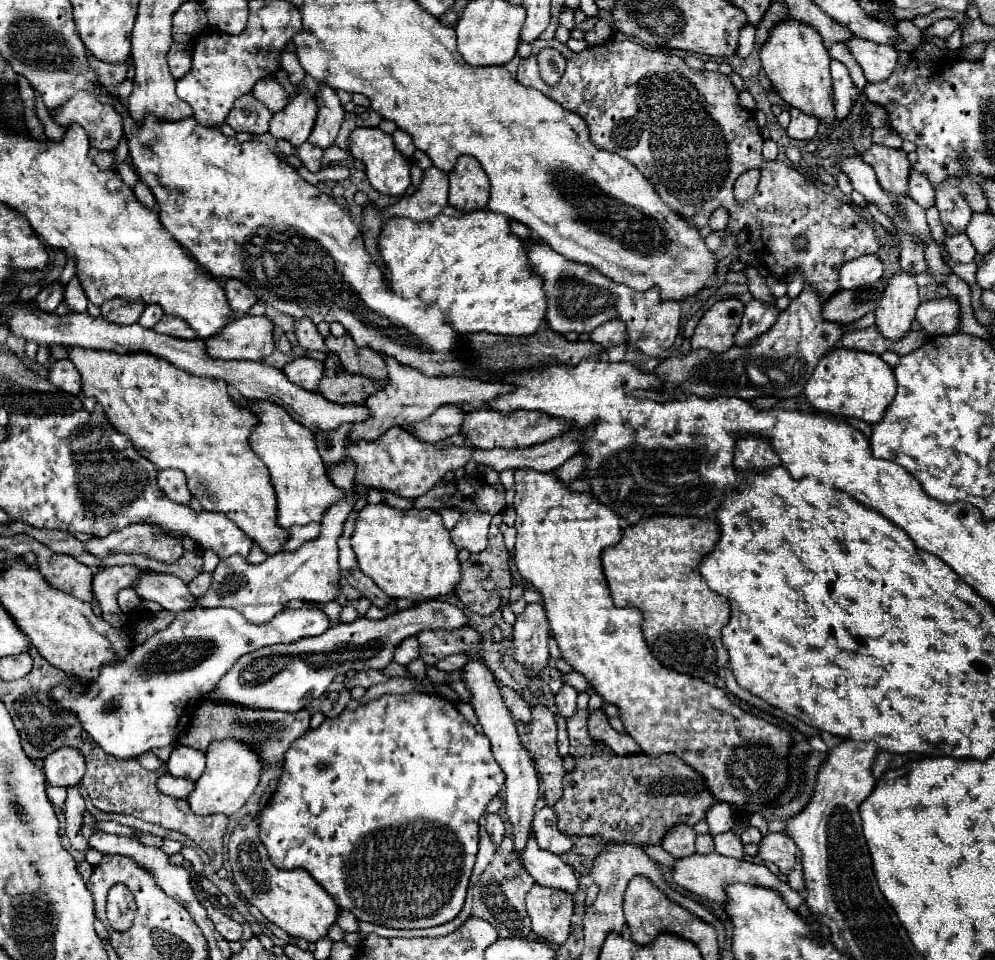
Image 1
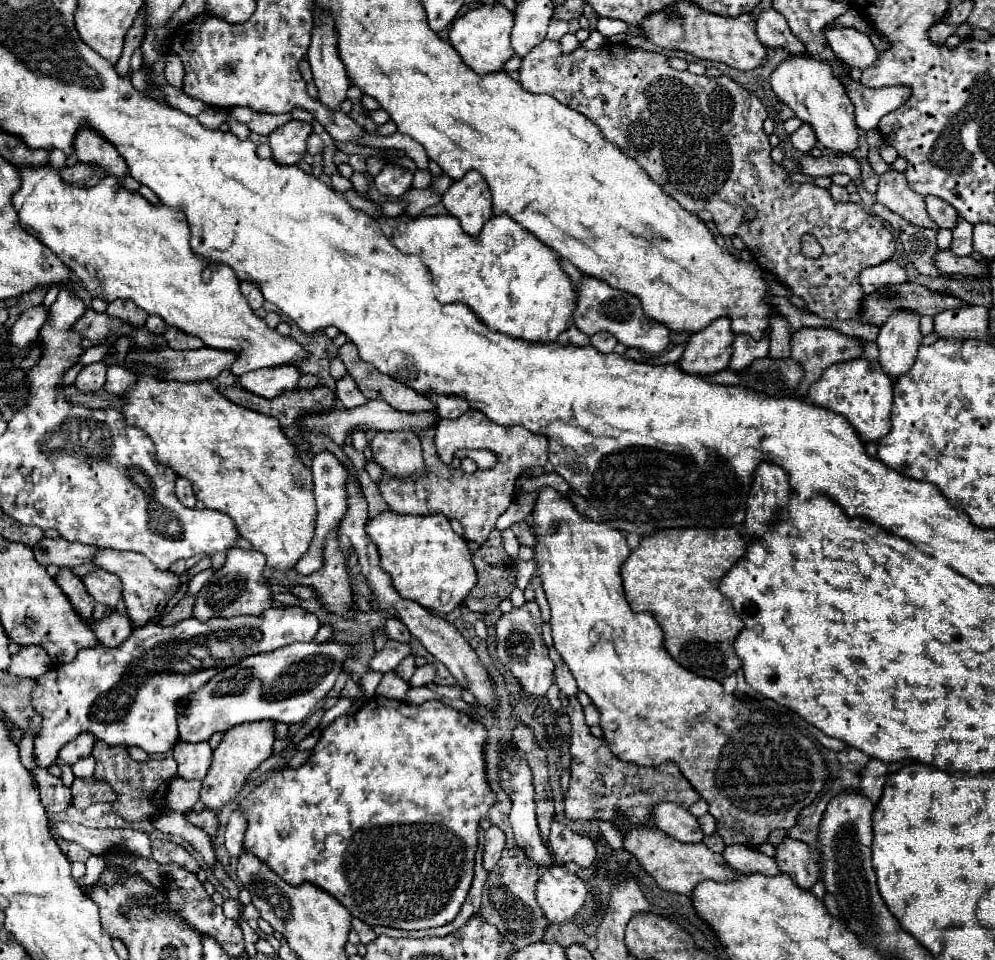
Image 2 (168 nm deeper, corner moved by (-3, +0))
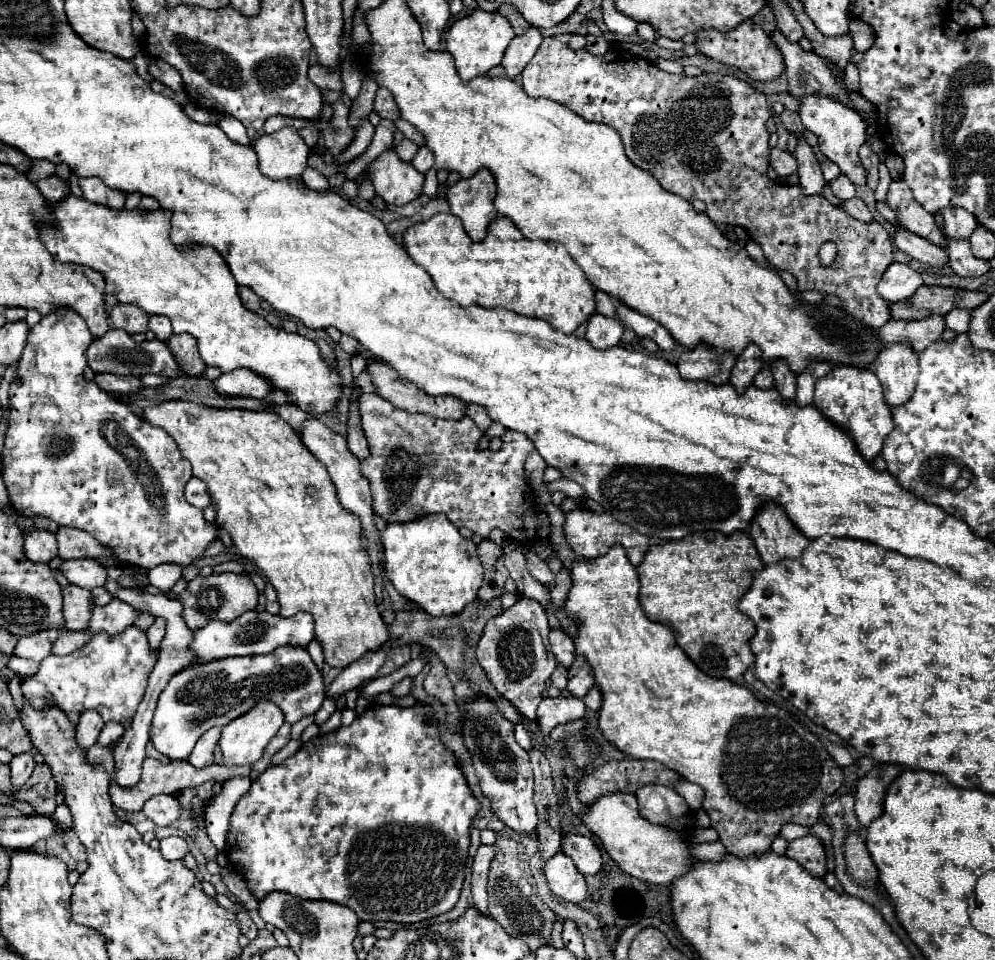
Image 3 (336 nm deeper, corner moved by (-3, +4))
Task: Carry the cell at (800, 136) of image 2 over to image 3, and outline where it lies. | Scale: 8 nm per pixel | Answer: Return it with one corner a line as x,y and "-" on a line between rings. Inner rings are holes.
804,137
798,139
794,157
798,161
798,175
800,175
800,185
804,187
806,195
814,195
814,193
822,193
822,187
826,185
822,171
820,171
820,163
812,151
812,147
806,143

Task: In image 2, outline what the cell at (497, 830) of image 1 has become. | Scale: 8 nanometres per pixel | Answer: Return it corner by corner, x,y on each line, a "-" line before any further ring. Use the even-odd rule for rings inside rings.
490,827
484,835
484,869
490,873
504,849
504,833
498,827

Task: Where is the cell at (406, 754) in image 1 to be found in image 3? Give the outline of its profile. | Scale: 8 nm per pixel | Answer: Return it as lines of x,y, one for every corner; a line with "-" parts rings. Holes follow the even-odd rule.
418,701
412,707
398,705
370,705
362,715
354,719
352,725
340,727
334,733
316,737
300,747
298,753
282,761
280,765
270,765
258,779
252,781
250,789
242,799
238,799
232,819
230,833
226,839
226,855
246,875
246,883
256,899
262,899
270,891
286,891
302,899
326,899
350,907
360,921
394,921
394,923
418,923
436,915
450,911
464,883
464,871
470,849
470,825
480,811
480,801
468,787
468,781
458,765
458,759
450,747
440,739
440,725
436,719
436,709
430,703

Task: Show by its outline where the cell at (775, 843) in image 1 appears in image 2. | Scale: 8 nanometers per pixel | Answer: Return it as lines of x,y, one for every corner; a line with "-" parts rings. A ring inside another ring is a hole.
786,837
776,847
776,863
782,873
788,873
800,887
810,889
820,879
820,865
814,851
796,839

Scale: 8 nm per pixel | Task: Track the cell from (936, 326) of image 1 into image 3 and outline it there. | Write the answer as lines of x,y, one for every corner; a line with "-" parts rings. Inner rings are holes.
954,309
950,311
944,321
946,321
946,327
956,331
956,333
966,333
968,327
970,327
970,313
972,311
966,311
966,309

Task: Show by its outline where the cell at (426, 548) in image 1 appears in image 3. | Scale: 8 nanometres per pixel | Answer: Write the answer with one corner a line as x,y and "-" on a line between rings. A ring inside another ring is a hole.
444,513
424,515
406,523
388,523
380,533
384,569
396,591
430,615
460,613
476,599
484,571
470,539
464,539

